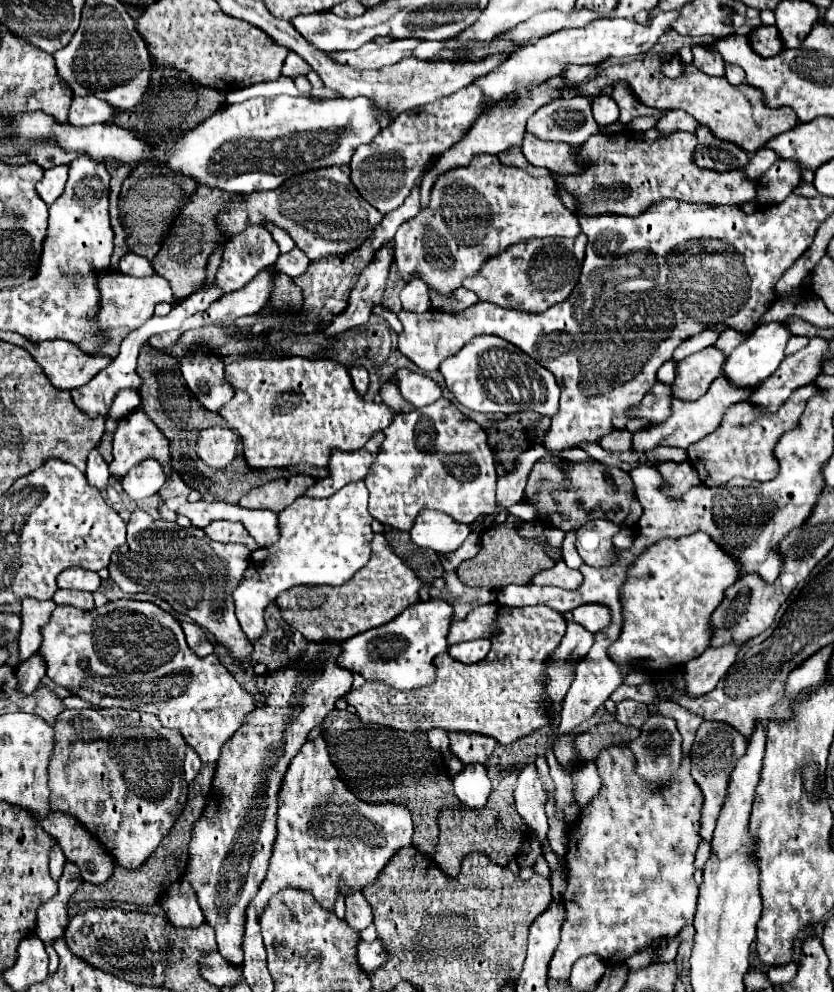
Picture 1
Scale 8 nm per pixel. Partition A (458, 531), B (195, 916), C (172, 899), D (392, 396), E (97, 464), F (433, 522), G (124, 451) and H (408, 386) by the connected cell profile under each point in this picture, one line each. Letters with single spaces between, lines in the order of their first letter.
A F
B C
D
E
G
H

